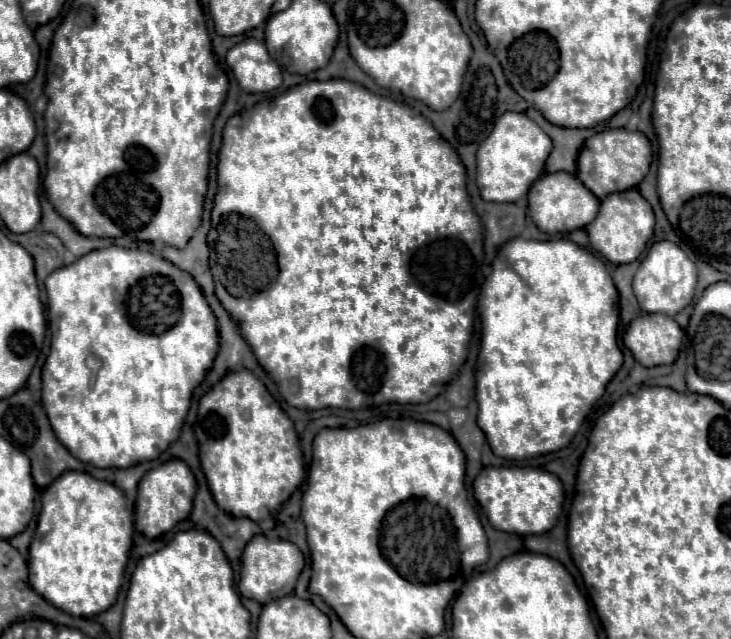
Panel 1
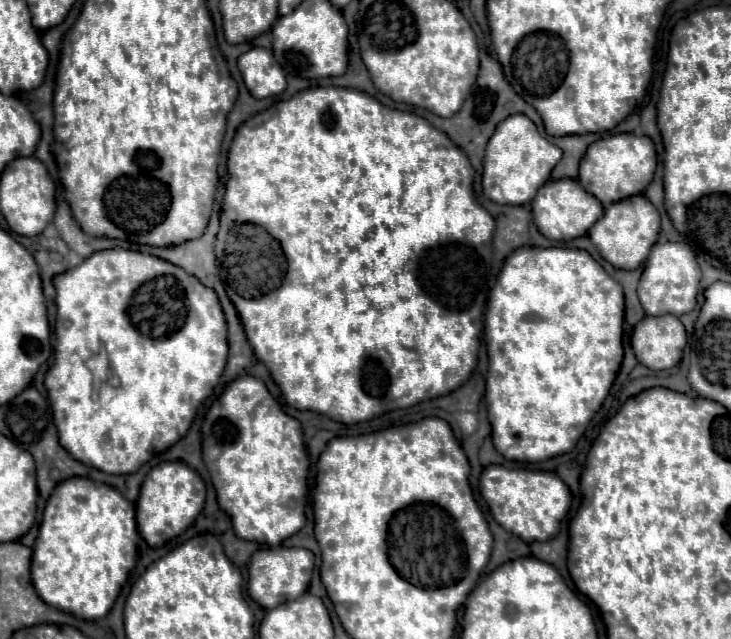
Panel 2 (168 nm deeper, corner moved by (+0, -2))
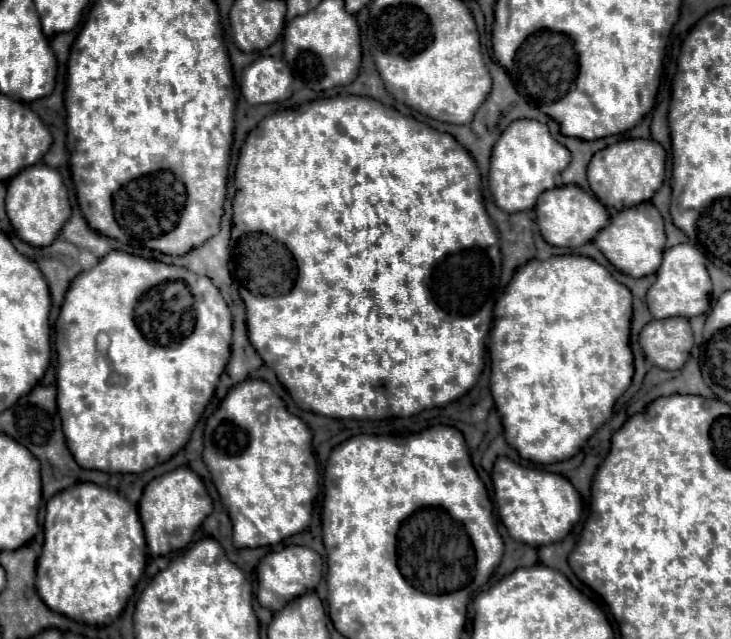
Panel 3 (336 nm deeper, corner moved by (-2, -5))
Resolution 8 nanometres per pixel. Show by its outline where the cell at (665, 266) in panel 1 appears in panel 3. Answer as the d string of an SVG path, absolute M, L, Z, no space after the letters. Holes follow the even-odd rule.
M682 243L664 251L664 261L656 273L654 285L648 289L646 303L654 319L664 317L696 317L708 311L710 307L710 275L704 265L704 255L692 243Z

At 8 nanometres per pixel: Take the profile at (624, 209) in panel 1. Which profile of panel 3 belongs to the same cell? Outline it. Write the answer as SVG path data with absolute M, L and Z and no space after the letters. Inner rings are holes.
M640 203L630 209L620 211L594 239L594 245L604 253L604 257L622 273L630 277L644 277L656 273L660 267L660 257L666 245L664 219L652 203Z

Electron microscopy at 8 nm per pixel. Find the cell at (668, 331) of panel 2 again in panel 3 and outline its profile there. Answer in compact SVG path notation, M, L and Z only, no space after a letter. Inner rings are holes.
M668 317L650 321L640 333L640 345L646 359L666 371L682 369L694 345L692 329L684 317Z

